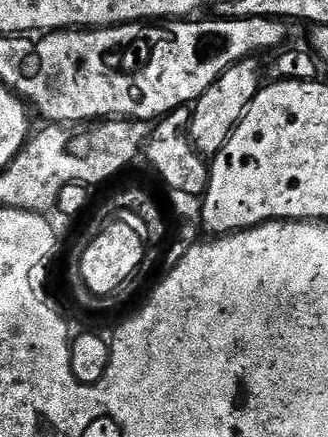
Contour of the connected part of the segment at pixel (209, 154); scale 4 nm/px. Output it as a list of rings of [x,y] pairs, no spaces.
[[[256,56],[247,57],[223,71],[223,75],[219,75],[219,79],[215,79],[215,83],[211,83],[211,87],[207,87],[205,94],[192,106],[189,139],[202,157],[212,159],[220,151],[243,119],[247,107],[251,107],[257,92],[263,88],[263,65],[257,61],[260,60]]]

